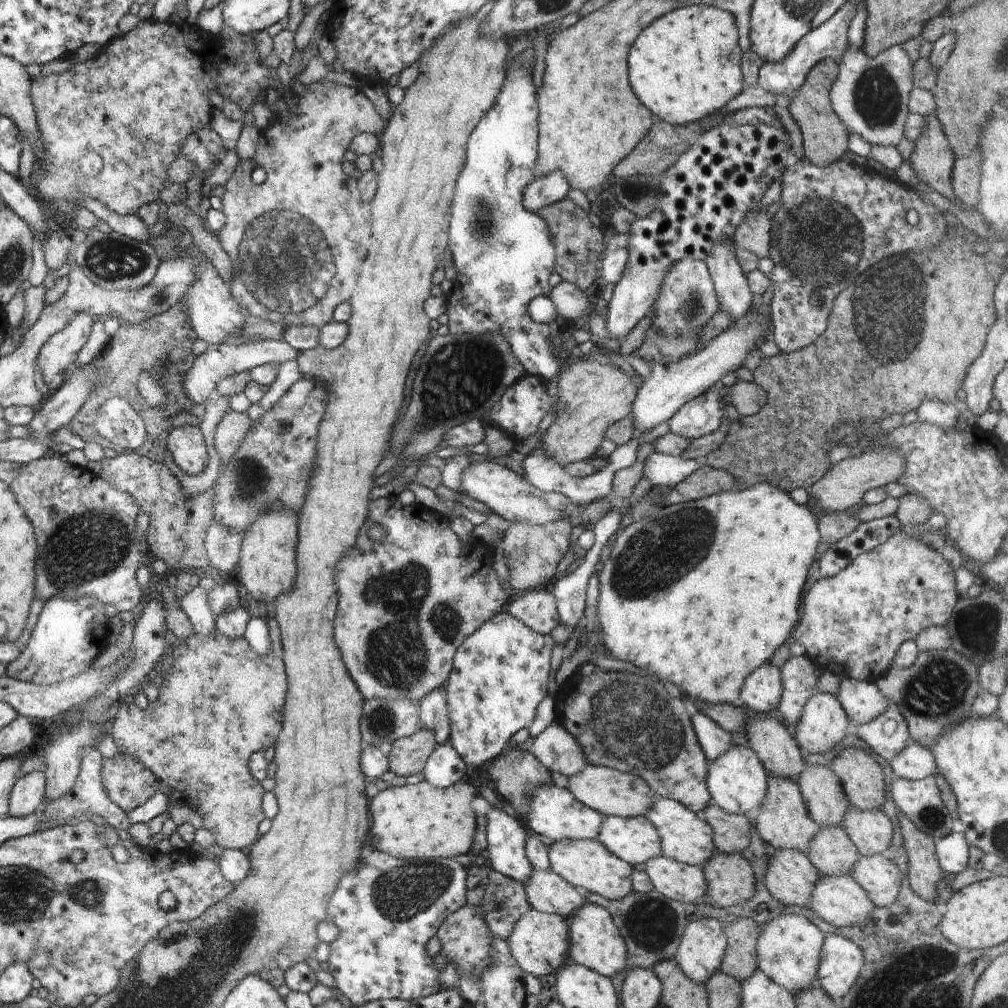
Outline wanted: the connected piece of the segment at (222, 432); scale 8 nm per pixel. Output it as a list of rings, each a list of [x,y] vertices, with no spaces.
[[[228,411],[220,424],[215,428],[214,448],[222,460],[221,464],[228,462],[232,454],[240,448],[244,438],[251,428],[247,412]]]

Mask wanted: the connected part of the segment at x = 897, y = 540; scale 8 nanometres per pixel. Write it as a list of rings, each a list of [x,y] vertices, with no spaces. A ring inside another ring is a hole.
[[[902,527],[884,544],[862,552],[836,576],[812,584],[803,601],[804,616],[791,632],[793,641],[804,646],[808,660],[816,668],[831,671],[839,677],[875,682],[886,673],[898,648],[906,640],[915,640],[930,626],[945,626],[958,602],[955,571],[942,553],[922,544],[912,536],[913,528]]]

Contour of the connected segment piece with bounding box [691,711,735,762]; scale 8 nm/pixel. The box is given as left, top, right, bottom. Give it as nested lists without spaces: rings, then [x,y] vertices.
[[[696,712],[691,717],[691,723],[708,762],[724,756],[728,748],[735,745],[731,734],[704,713]]]

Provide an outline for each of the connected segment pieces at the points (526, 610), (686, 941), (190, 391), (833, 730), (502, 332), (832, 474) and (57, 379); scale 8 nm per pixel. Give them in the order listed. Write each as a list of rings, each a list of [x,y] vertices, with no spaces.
[[[531,590],[512,595],[505,609],[534,632],[550,635],[559,624],[554,593]]]
[[[704,917],[686,924],[677,948],[678,966],[696,984],[706,984],[714,972],[720,972],[726,952],[725,924]]]
[[[265,340],[264,342],[235,344],[209,344],[193,360],[192,368],[185,374],[184,392],[192,402],[202,404],[208,401],[215,394],[217,384],[220,384],[224,378],[233,374],[249,371],[252,367],[270,364],[282,364],[286,360],[295,360],[300,354],[295,348],[292,348],[286,341]]]
[[[817,692],[808,700],[796,725],[796,742],[805,754],[826,754],[850,731],[851,725],[836,695]]]
[[[515,57],[496,99],[495,105],[480,119],[466,144],[466,164],[456,178],[456,188],[450,208],[450,240],[452,260],[456,268],[456,278],[451,291],[446,296],[446,315],[450,334],[498,334],[508,342],[512,354],[526,370],[526,374],[538,376],[544,382],[558,377],[564,367],[562,357],[555,357],[550,339],[556,331],[554,325],[542,324],[534,320],[528,306],[536,296],[549,296],[550,274],[554,271],[556,249],[548,232],[546,222],[524,208],[522,192],[536,172],[538,160],[538,105],[530,68],[518,62]]]
[[[876,448],[862,456],[852,456],[835,462],[816,484],[812,484],[810,494],[816,498],[824,513],[844,512],[856,506],[869,490],[898,481],[902,472],[904,456],[900,456],[900,452],[896,452],[894,448]]]
[[[80,312],[43,344],[37,359],[42,379],[50,390],[55,391],[64,384],[66,368],[76,362],[76,354],[86,344],[90,328],[90,315]]]

